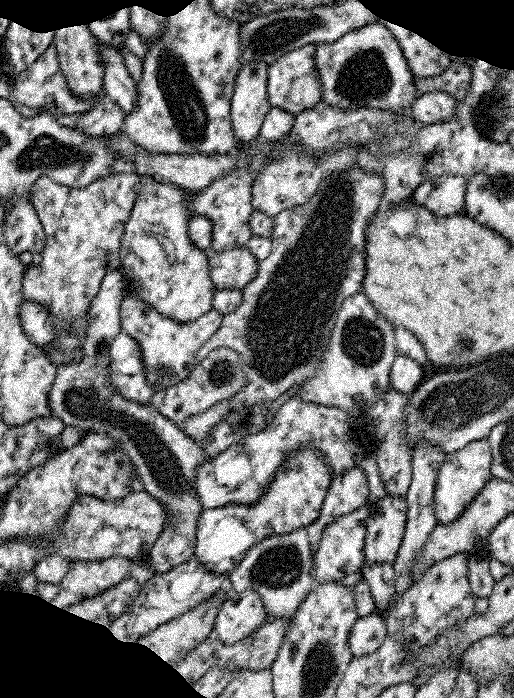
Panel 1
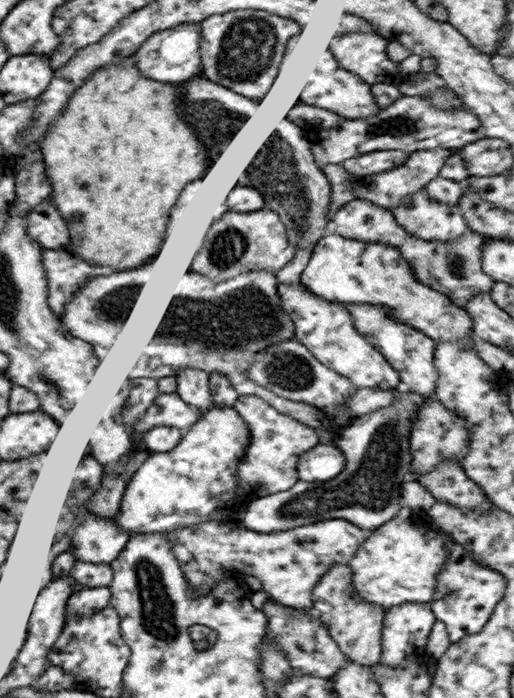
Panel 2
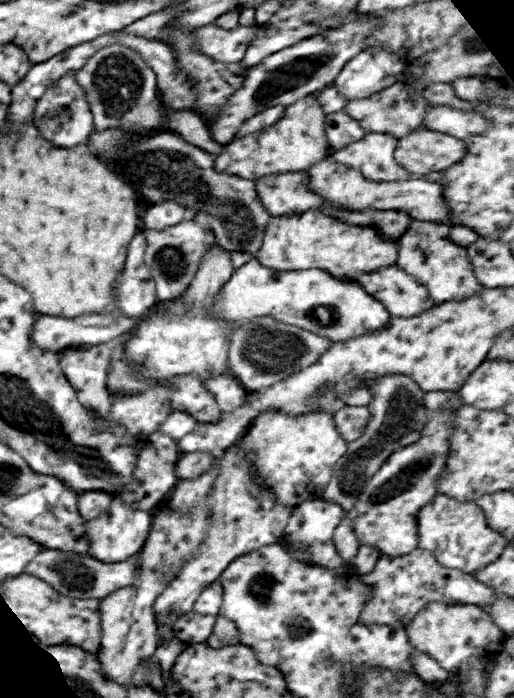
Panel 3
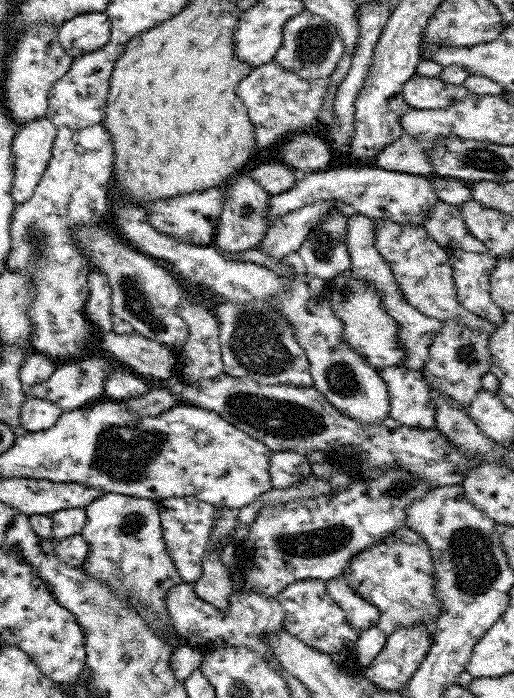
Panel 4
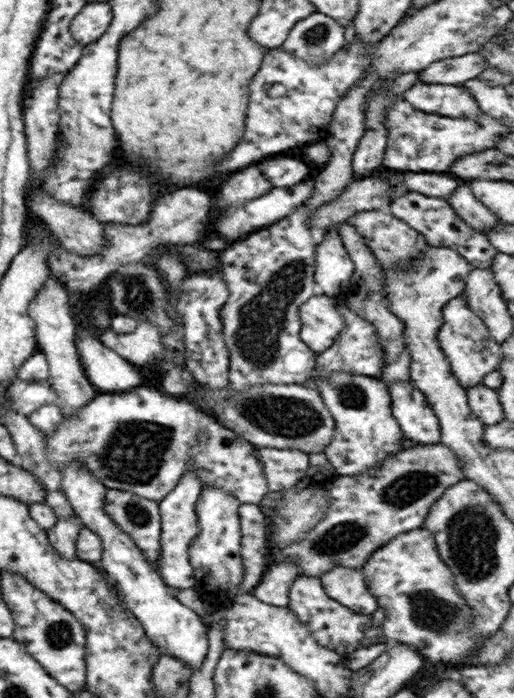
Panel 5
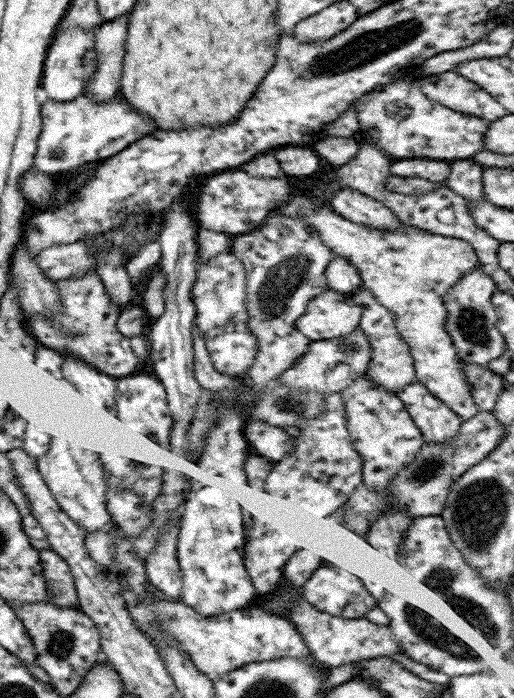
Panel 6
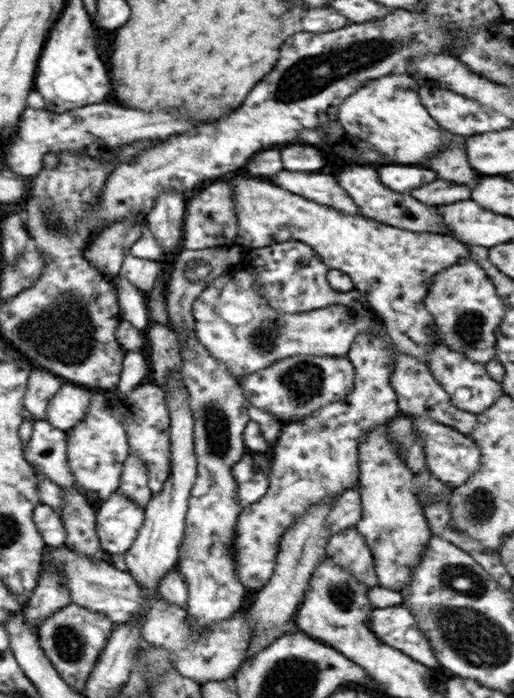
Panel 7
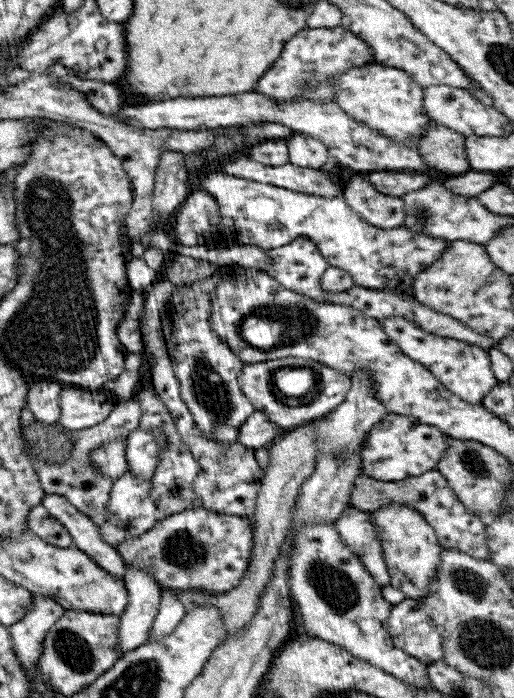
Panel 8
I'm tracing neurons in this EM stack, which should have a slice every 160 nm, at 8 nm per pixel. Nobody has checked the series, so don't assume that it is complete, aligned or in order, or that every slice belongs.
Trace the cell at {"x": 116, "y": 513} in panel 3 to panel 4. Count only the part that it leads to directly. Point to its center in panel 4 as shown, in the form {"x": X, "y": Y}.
{"x": 37, "y": 415}

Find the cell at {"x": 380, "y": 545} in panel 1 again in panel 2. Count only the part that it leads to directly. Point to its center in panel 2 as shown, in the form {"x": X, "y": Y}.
{"x": 360, "y": 165}

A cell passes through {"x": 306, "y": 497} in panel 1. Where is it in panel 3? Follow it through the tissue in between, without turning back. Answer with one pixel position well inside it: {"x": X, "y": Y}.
{"x": 312, "y": 240}

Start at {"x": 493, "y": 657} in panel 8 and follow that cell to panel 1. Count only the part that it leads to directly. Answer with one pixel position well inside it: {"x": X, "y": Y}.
{"x": 9, "y": 377}

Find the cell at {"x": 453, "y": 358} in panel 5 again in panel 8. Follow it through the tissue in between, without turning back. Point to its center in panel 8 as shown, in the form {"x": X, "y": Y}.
{"x": 465, "y": 284}

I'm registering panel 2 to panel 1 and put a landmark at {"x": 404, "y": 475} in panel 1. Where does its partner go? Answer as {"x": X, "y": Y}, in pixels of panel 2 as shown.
{"x": 332, "y": 171}

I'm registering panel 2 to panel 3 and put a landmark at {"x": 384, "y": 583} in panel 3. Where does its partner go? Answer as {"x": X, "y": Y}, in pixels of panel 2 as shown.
{"x": 270, "y": 620}

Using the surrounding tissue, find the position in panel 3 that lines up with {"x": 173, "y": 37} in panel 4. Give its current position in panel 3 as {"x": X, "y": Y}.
{"x": 0, "y": 153}

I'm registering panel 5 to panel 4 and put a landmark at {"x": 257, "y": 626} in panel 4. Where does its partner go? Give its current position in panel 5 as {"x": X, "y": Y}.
{"x": 257, "y": 626}

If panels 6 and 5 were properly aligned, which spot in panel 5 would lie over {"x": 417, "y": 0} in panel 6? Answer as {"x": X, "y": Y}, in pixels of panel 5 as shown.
{"x": 410, "y": 10}

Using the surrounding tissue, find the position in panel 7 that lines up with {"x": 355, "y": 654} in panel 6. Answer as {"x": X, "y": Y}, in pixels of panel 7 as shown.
{"x": 362, "y": 643}

